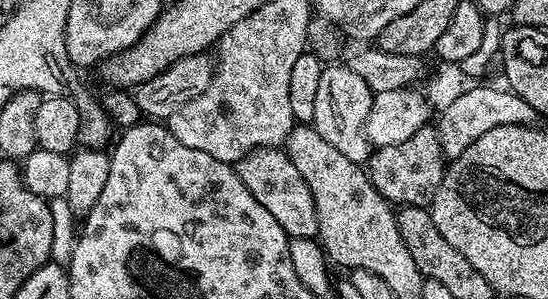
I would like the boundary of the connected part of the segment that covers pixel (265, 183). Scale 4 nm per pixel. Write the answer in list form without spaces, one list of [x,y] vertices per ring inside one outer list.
[[[259,147],[256,151],[251,151],[239,159],[236,170],[240,181],[276,217],[276,225],[284,229],[284,233],[291,239],[314,239],[318,233],[318,222],[316,221],[316,205],[312,201],[312,193],[300,177],[300,169],[292,165],[290,158],[286,156],[285,150],[274,147]]]

